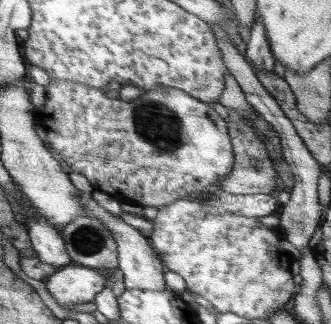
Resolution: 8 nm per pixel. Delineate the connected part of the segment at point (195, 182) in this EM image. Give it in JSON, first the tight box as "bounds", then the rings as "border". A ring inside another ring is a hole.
{"bounds":[33,78,233,206],"border":[[[51,78],[50,84],[45,87],[46,100],[40,111],[33,113],[36,124],[39,124],[46,130],[47,140],[50,147],[60,155],[62,161],[71,168],[71,172],[81,173],[90,181],[94,188],[104,191],[112,195],[119,202],[126,200],[137,203],[141,206],[166,206],[170,203],[184,198],[196,198],[202,192],[210,192],[214,189],[214,184],[218,184],[218,180],[222,180],[224,176],[228,176],[228,172],[232,170],[233,165],[233,145],[229,132],[227,131],[227,123],[214,111],[212,106],[207,105],[204,101],[199,101],[196,97],[192,98],[188,93],[180,89],[172,89],[170,87],[154,87],[152,90],[142,91],[142,95],[138,99],[132,101],[122,101],[120,97],[112,95],[112,93],[104,93],[106,89],[95,89],[78,83],[78,81],[62,81]]]}

